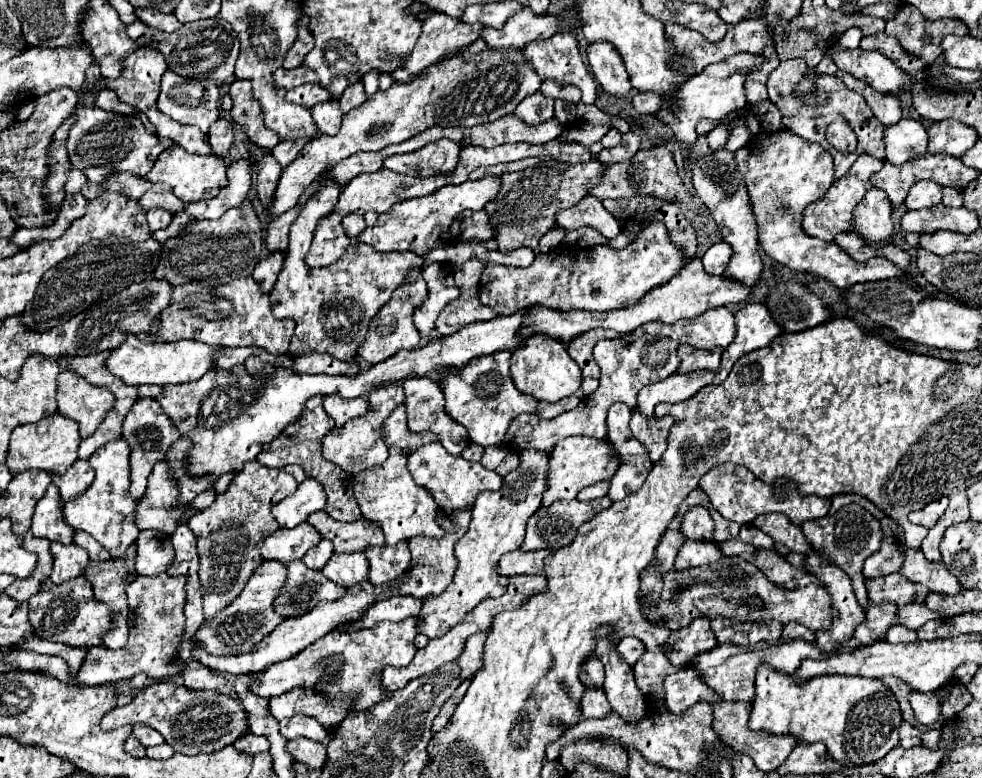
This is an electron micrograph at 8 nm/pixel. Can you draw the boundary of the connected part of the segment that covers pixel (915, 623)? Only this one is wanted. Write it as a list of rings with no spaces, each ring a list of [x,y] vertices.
[[[912,604],[912,606],[904,606],[904,610],[898,610],[900,616],[900,624],[906,626],[908,630],[918,632],[928,620],[938,618],[938,614],[930,612],[924,604]]]

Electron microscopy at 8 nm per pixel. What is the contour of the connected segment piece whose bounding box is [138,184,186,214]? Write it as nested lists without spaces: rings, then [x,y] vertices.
[[[152,184],[152,188],[138,200],[138,206],[142,210],[150,210],[150,208],[164,208],[172,214],[184,210],[184,202],[180,202],[180,198],[174,196],[174,192],[170,190],[170,186],[160,186],[160,184]]]

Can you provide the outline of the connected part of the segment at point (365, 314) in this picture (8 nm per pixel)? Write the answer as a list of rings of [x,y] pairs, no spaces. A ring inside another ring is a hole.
[[[328,182],[308,206],[304,214],[296,218],[290,230],[290,246],[284,258],[282,272],[270,292],[272,312],[276,318],[292,318],[296,322],[294,336],[288,346],[290,356],[302,356],[306,352],[330,354],[344,362],[358,362],[358,348],[364,342],[370,320],[392,298],[392,292],[406,280],[414,266],[422,266],[424,260],[416,252],[378,252],[368,244],[350,244],[340,262],[326,268],[308,268],[304,256],[312,244],[314,230],[328,212],[334,210],[340,190]]]

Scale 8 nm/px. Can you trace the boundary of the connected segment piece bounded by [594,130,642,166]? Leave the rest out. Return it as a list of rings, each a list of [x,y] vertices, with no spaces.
[[[630,130],[630,132],[626,132],[626,134],[622,136],[622,142],[620,142],[618,146],[614,146],[614,148],[602,148],[602,152],[596,154],[594,158],[596,158],[600,164],[606,164],[606,166],[626,162],[626,160],[630,160],[630,158],[638,152],[640,142],[642,142],[642,136],[640,136],[638,132],[632,132],[632,130]]]

